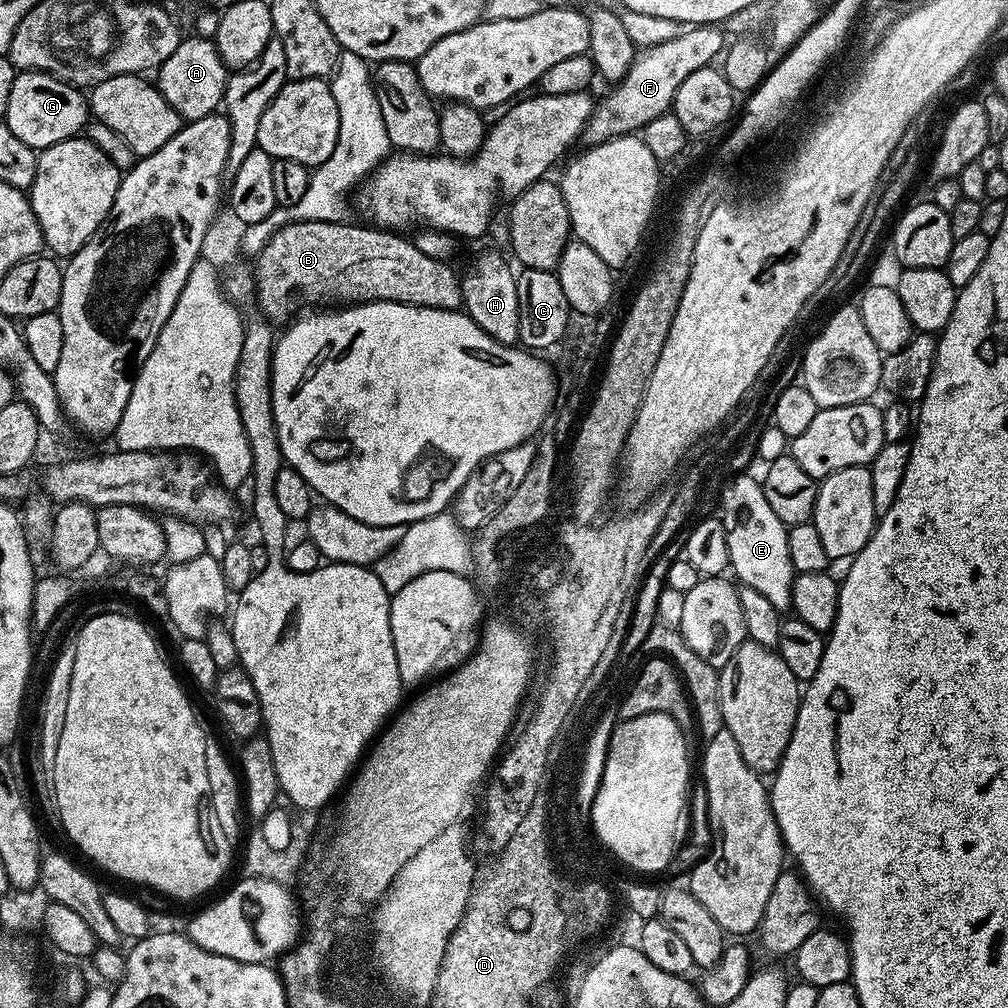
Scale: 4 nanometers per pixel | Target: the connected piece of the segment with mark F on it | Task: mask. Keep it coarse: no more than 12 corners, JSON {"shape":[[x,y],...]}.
{"shape":[[688,26],[637,51],[593,107],[583,143],[639,133],[694,70],[725,51],[722,29]]}

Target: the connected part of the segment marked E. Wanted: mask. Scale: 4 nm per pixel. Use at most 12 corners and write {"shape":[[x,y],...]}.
{"shape":[[736,474],[718,492],[735,579],[792,607],[788,528],[764,485]]}

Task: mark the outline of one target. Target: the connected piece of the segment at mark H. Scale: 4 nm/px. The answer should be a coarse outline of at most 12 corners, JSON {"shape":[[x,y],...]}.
{"shape":[[500,252],[465,272],[463,311],[490,338],[515,345],[517,273]]}

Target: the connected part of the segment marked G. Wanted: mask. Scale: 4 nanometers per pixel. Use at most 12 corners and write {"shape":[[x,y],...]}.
{"shape":[[17,71],[6,119],[33,150],[79,137],[81,89],[49,72]]}

